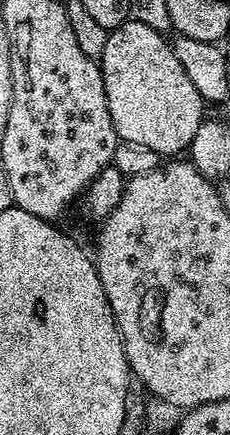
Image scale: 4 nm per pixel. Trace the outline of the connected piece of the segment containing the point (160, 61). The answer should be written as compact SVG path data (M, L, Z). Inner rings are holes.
M129 18L121 26L108 31L105 50L97 63L105 82L105 98L109 102L109 114L113 118L115 133L124 145L136 144L139 148L148 148L151 152L167 156L163 158L171 158L190 149L194 135L205 121L205 101L192 82L189 82L184 67L177 60L164 33L144 22Z

